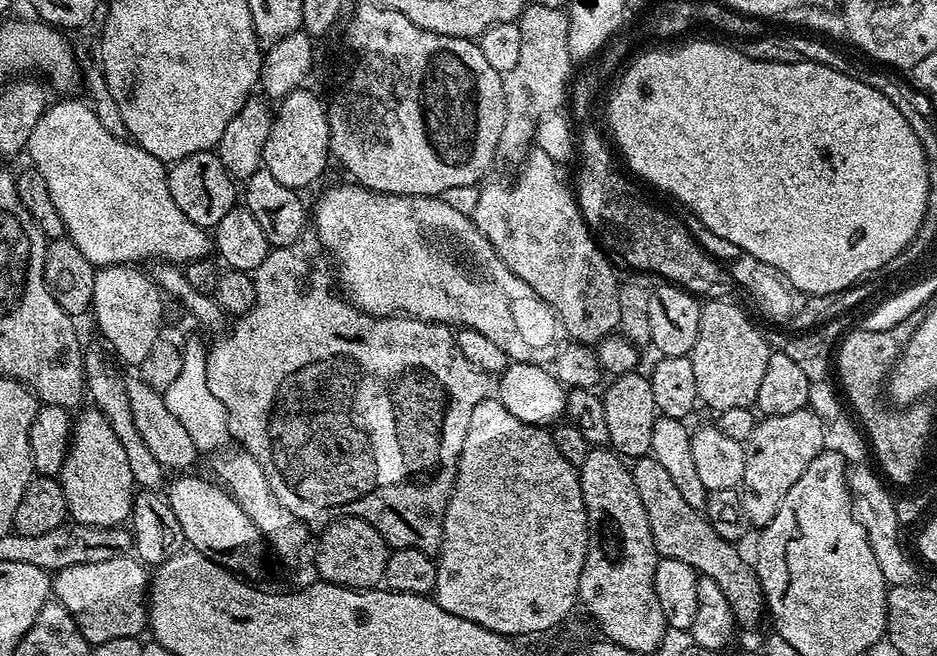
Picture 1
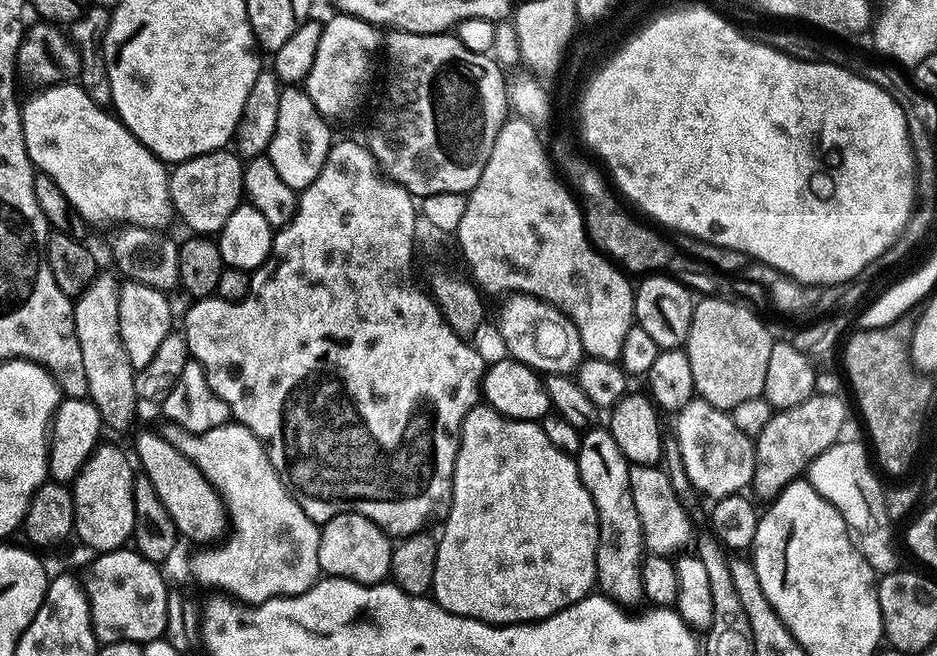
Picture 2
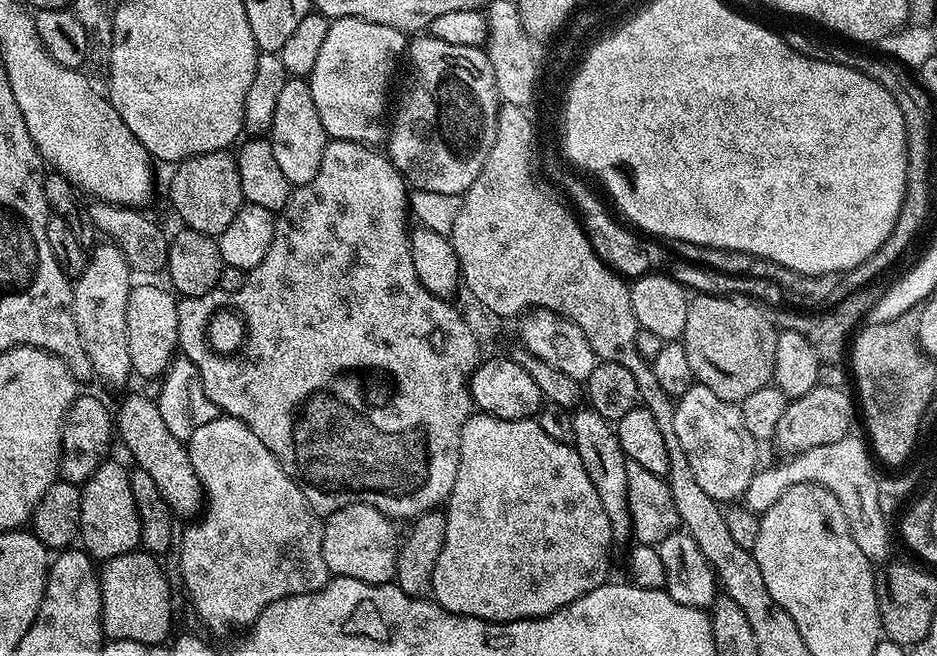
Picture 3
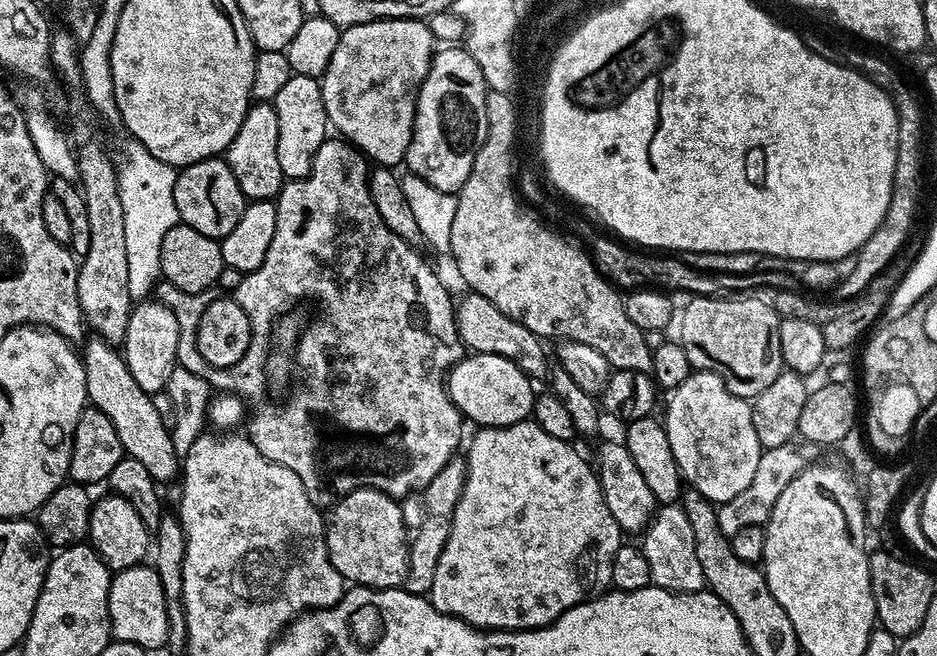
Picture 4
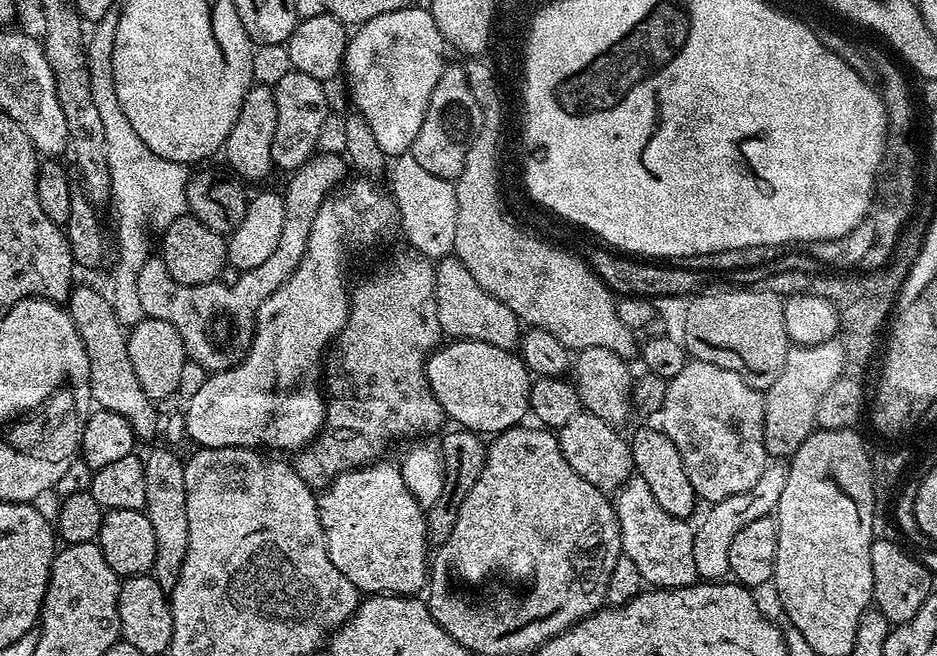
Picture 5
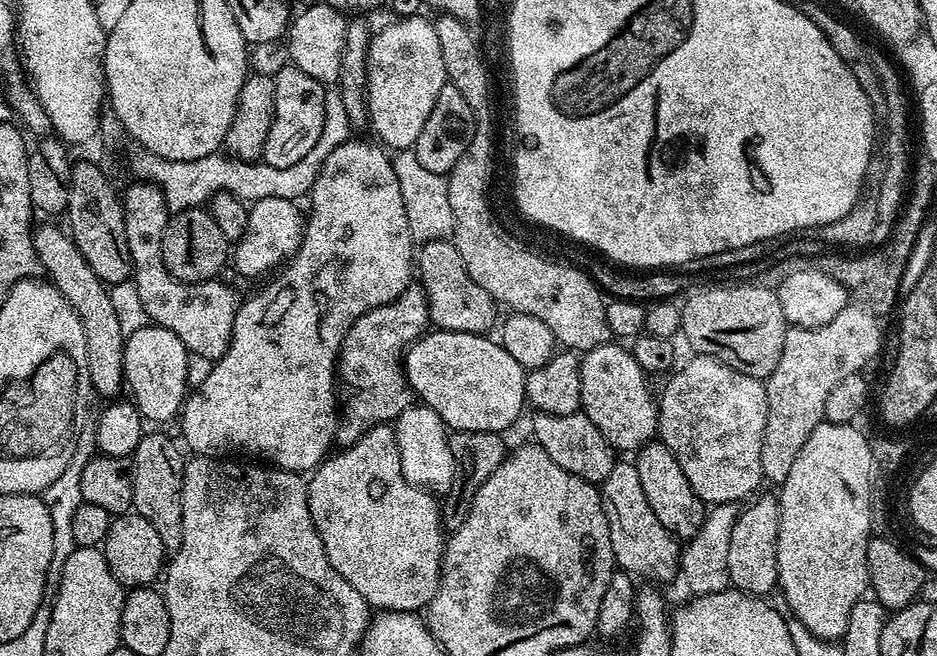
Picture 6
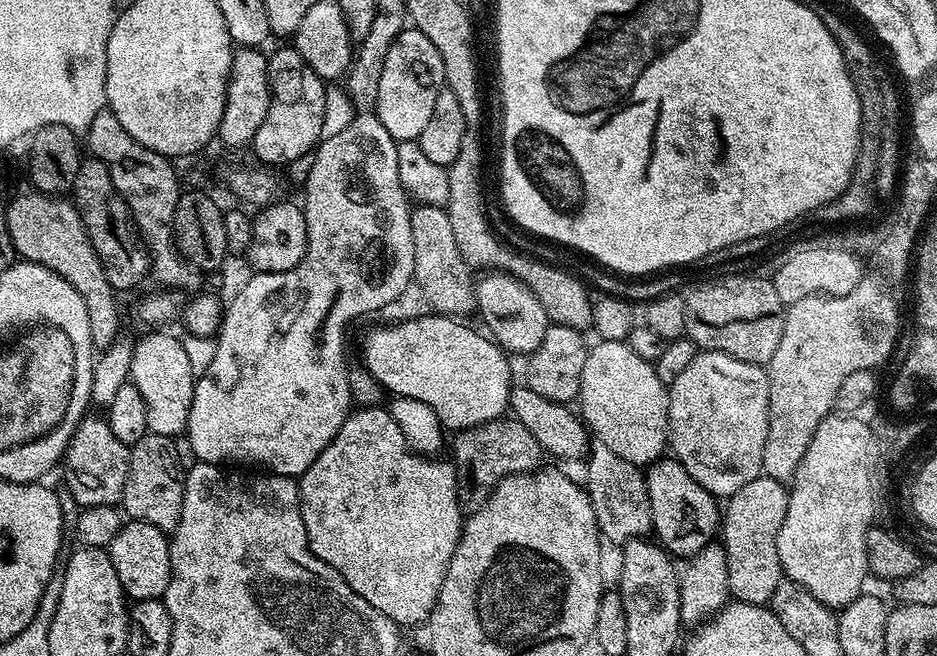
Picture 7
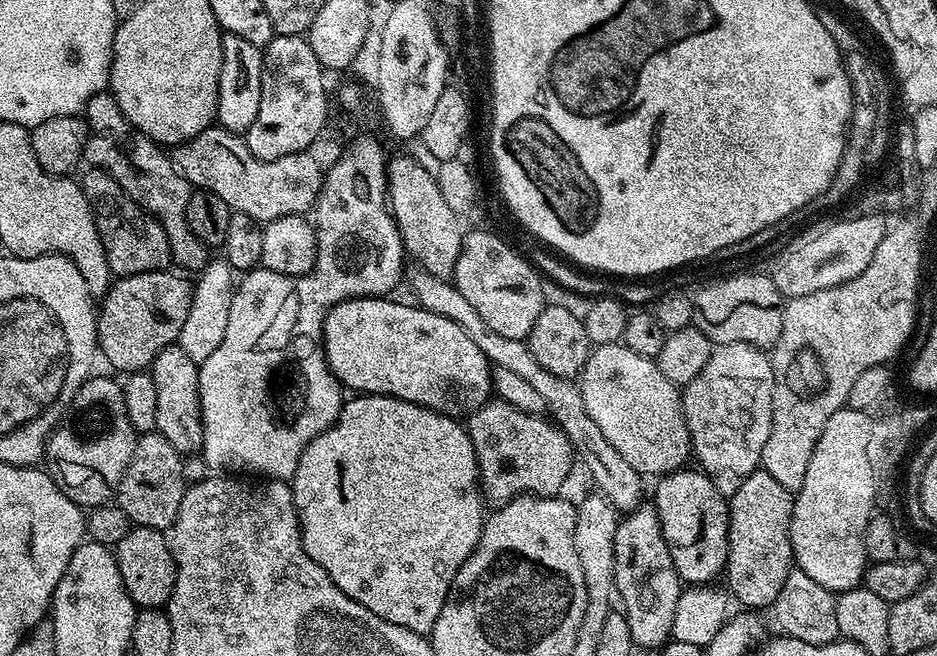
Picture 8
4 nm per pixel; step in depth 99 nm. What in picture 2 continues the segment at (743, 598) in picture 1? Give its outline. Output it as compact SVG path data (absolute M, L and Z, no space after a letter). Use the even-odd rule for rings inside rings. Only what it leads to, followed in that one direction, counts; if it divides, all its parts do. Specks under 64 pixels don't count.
M634 464L630 467L630 494L634 494L634 507L638 509L638 522L642 522L645 549L653 556L671 557L680 554L693 543L694 527L689 509L680 505L681 497L674 490L667 472L655 464Z

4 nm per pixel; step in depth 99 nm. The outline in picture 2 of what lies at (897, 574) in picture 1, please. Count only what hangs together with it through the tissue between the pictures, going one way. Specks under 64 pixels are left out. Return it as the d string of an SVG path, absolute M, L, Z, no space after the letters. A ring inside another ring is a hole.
M842 442L831 444L822 454L818 454L818 458L814 458L812 465L808 467L806 476L814 490L818 490L818 494L830 501L838 510L838 514L842 514L857 548L873 572L883 574L897 571L898 564L896 548L892 545L894 522L886 514L886 488L885 485L880 485L875 471L877 472L877 469L870 463L869 449L863 443Z

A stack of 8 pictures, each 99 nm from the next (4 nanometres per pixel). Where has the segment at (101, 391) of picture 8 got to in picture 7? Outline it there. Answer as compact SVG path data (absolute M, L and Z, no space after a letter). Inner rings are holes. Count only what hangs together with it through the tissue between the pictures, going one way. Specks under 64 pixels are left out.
M93 414L85 415L76 428L68 450L64 453L62 469L68 492L77 500L80 508L90 506L116 506L124 499L126 474L128 473L129 445L118 442L114 430L110 430L107 419L100 420Z

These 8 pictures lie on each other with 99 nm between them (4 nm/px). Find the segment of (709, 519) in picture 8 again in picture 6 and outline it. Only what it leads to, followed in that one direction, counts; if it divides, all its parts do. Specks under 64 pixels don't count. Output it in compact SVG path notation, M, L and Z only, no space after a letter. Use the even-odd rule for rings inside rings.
M649 442L635 453L634 463L638 470L638 482L642 482L642 494L646 494L650 510L658 514L658 522L662 522L662 526L666 526L677 540L681 542L691 540L702 526L706 508L690 486L686 474L682 474L678 458L674 458L674 454L663 442Z

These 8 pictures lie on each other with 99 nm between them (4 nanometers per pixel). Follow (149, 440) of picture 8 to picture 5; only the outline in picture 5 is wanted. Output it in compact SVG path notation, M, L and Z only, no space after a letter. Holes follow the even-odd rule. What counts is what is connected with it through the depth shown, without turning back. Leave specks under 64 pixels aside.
M152 448L144 461L144 485L146 498L143 511L154 526L154 562L150 572L155 576L158 586L172 589L180 577L180 567L188 549L188 523L186 522L186 490L184 489L184 464L168 448Z

